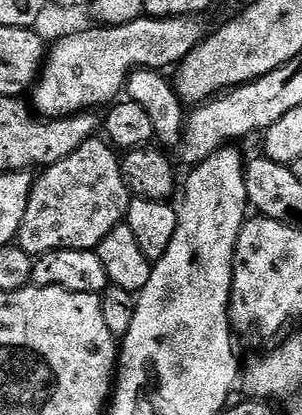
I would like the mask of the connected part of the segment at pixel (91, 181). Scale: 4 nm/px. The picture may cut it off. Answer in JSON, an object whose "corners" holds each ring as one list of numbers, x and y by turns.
{"corners":[[105,139,89,140,84,142,84,146,80,146,80,150,72,150,68,158,45,169,35,179,16,242,27,254,35,258,56,250,97,249,98,244,104,242,104,238,108,238,108,234,112,234,112,230,116,230,116,226,125,221,131,199,132,193,126,185,119,153]]}

